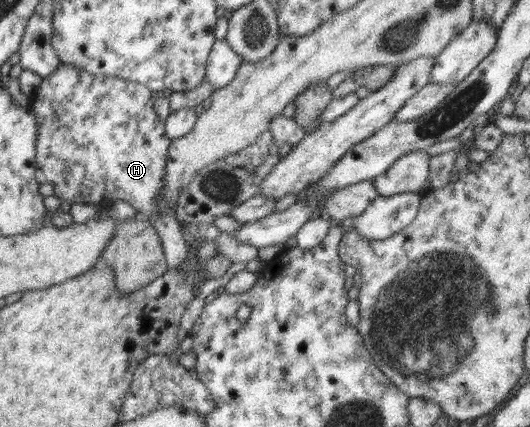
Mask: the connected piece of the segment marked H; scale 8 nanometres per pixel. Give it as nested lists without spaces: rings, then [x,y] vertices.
[[[61,64],[59,68],[53,71],[48,77],[42,78],[41,84],[37,87],[37,90],[31,96],[30,105],[32,111],[36,114],[38,122],[38,133],[36,138],[36,168],[35,178],[39,183],[53,184],[55,190],[55,197],[61,201],[61,203],[68,202],[69,204],[100,206],[110,205],[117,200],[123,200],[128,202],[135,208],[136,212],[146,216],[151,221],[153,228],[157,231],[160,236],[161,244],[164,248],[164,255],[168,264],[169,269],[183,269],[188,262],[189,252],[189,239],[188,236],[181,232],[180,222],[177,220],[176,211],[160,211],[158,207],[159,201],[161,201],[161,193],[165,188],[165,173],[166,173],[166,162],[168,161],[168,148],[171,144],[171,140],[165,134],[164,120],[155,112],[154,99],[151,96],[152,92],[146,88],[145,85],[125,80],[121,77],[112,76],[97,76],[91,74],[89,71],[77,68],[77,66],[69,66],[67,64]]]

